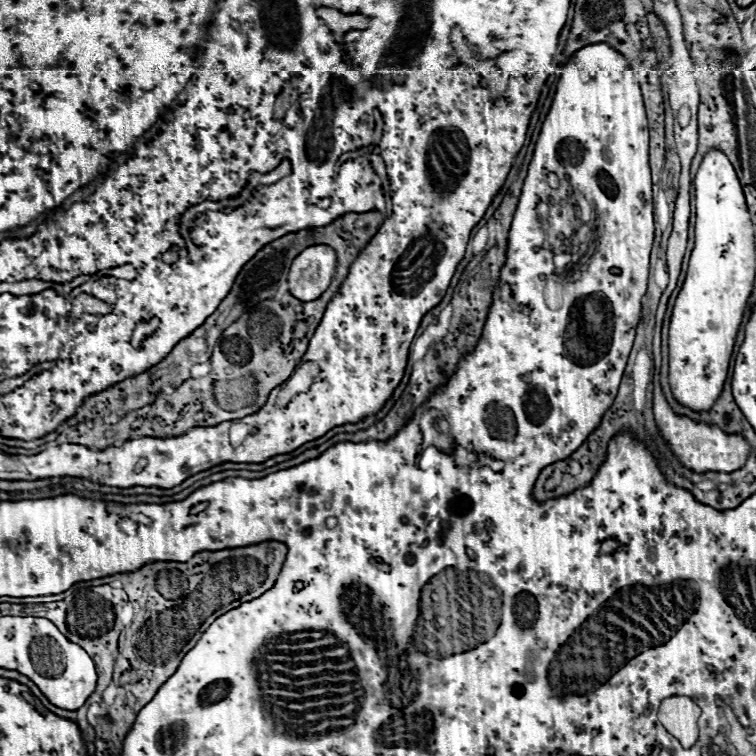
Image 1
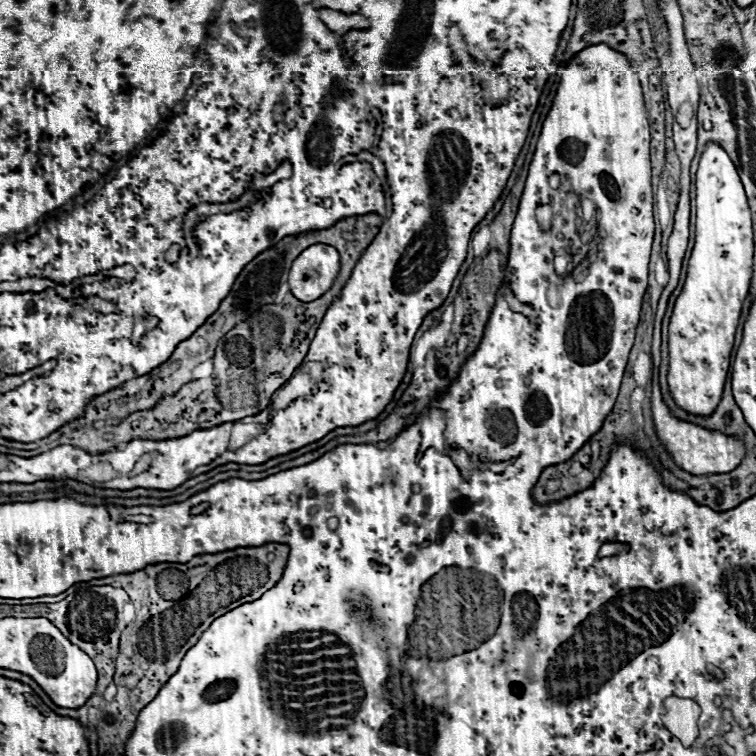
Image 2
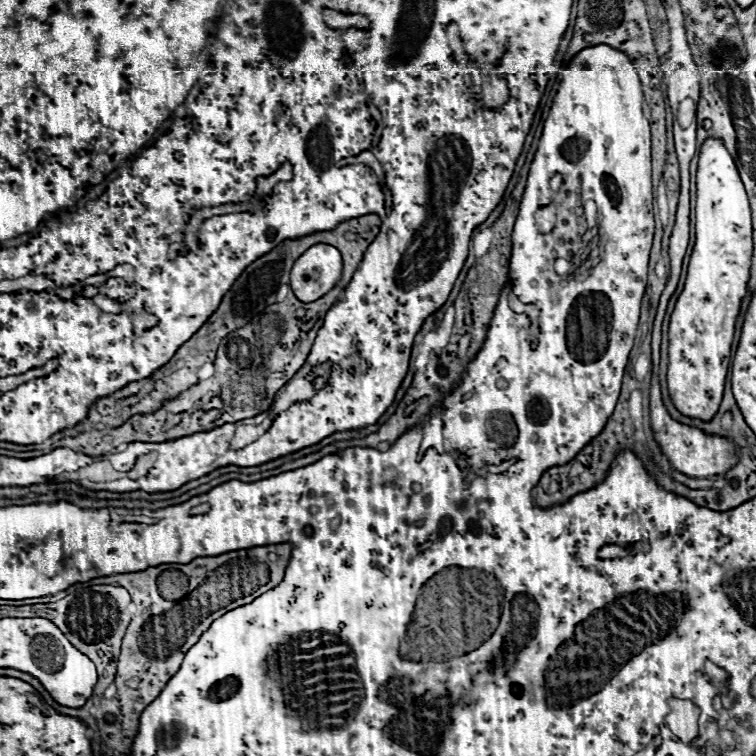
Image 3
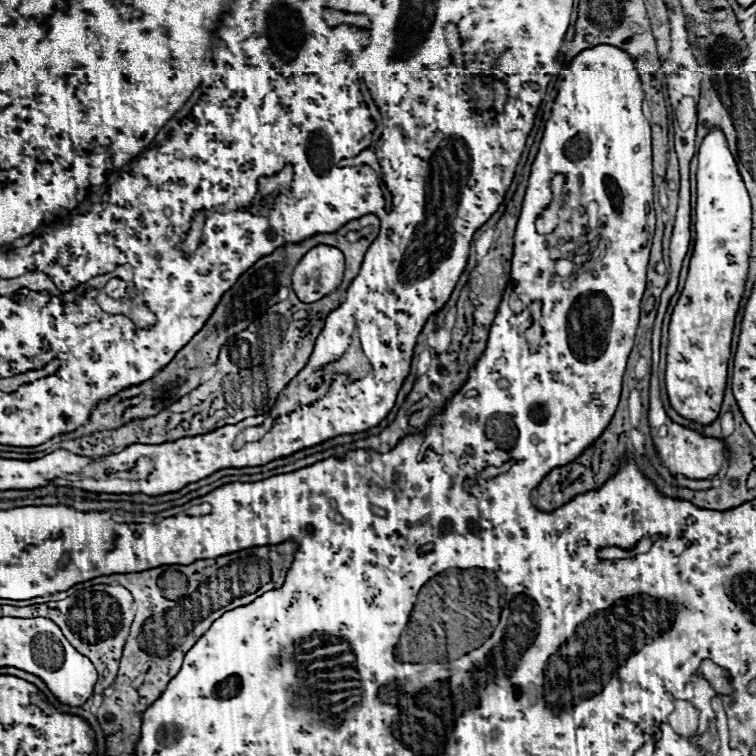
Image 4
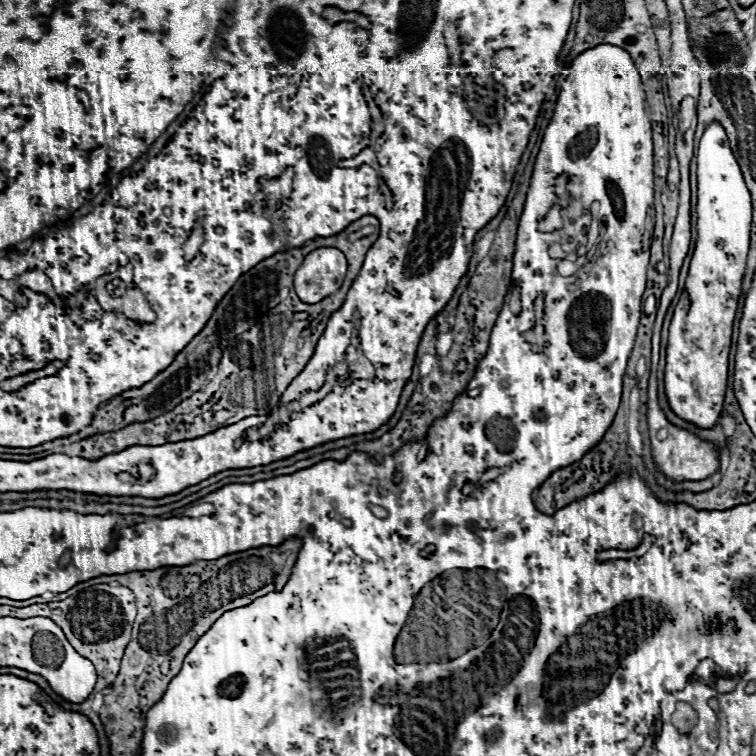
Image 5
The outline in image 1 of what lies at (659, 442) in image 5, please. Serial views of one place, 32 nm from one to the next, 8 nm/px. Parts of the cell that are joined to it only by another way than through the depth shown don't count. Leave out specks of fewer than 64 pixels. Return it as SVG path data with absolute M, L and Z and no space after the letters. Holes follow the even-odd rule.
M654 380L654 406L652 406L652 410L654 410L654 420L656 420L656 426L662 434L662 438L666 440L666 444L670 446L670 450L674 452L674 456L678 458L678 462L684 468L690 468L698 474L702 474L702 472L734 472L734 470L742 468L742 464L746 462L750 446L742 436L726 434L718 426L706 426L706 424L692 422L690 418L676 416L664 400L658 380Z

